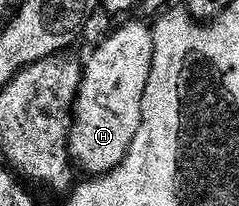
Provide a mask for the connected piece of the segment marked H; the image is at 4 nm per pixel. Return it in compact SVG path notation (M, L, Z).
M138 21L128 22L111 37L104 38L99 43L98 50L91 55L90 62L85 62L78 97L74 103L73 125L70 129L70 155L73 164L79 170L82 168L86 175L103 175L120 167L136 139L136 131L140 131L144 87L148 87L152 71L154 35L149 24Z

